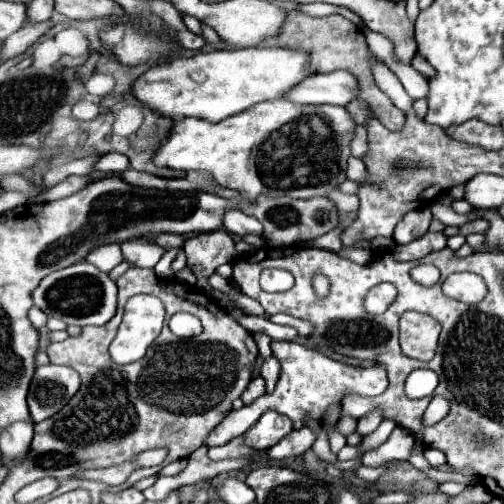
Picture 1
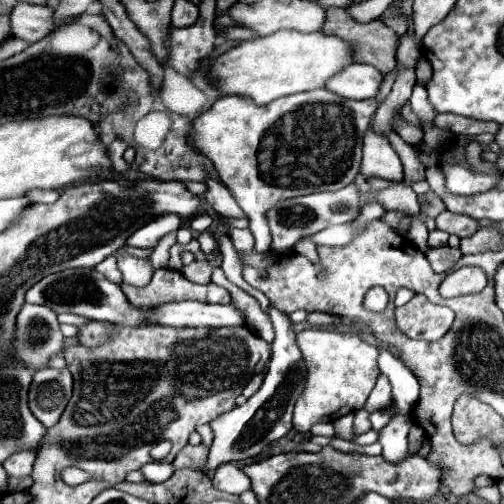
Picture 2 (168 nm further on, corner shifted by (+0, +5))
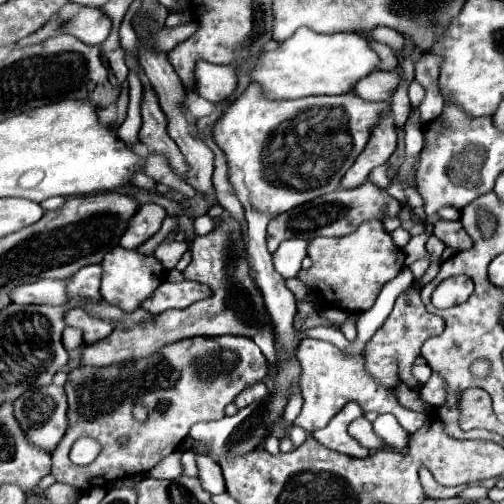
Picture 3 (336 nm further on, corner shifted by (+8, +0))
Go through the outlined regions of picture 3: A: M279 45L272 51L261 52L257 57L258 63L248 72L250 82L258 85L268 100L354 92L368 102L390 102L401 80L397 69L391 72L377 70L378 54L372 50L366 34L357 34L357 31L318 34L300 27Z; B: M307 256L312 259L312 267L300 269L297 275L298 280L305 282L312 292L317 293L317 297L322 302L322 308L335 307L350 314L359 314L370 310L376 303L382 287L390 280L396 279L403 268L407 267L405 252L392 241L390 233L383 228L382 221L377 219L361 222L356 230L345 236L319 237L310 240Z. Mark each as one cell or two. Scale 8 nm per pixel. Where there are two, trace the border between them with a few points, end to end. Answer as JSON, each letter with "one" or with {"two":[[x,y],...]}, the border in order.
{"A":{"two":[[377,70],[364,75],[351,88],[351,91]]},"B":"one"}

